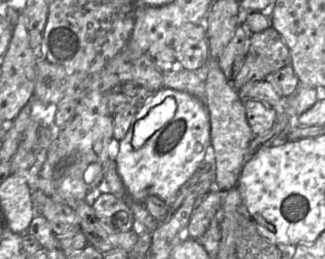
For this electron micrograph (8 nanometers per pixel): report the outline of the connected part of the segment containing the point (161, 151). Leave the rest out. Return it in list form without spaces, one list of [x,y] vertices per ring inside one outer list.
[[[162,87],[139,108],[126,136],[119,142],[115,159],[117,172],[131,198],[144,203],[148,196],[157,196],[170,206],[182,186],[195,174],[211,145],[209,113],[205,104],[189,93]]]

